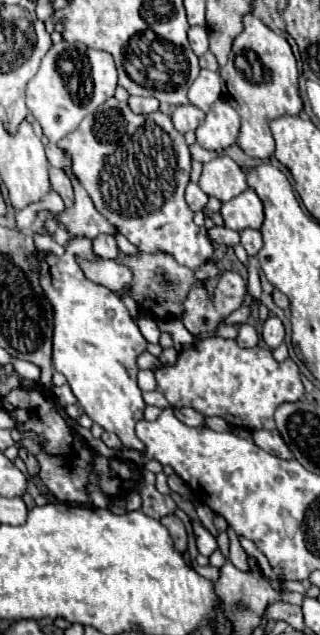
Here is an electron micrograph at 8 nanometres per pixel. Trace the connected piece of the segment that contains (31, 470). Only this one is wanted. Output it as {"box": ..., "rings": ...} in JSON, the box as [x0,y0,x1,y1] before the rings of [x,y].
{"box":[19,449,40,477],"rings":[[[21,449],[19,451],[19,457],[23,459],[23,463],[27,465],[27,475],[29,477],[33,477],[33,475],[37,475],[39,473],[40,467],[35,457],[31,457],[29,453],[27,453],[27,449]]]}

